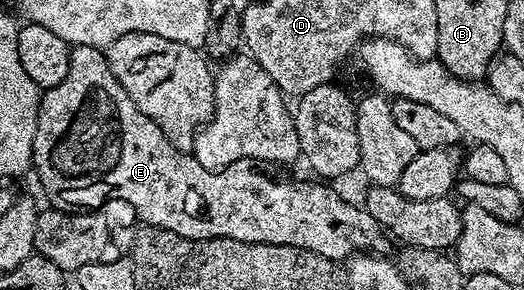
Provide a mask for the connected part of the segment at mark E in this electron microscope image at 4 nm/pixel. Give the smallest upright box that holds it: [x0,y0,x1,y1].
[32,46,388,264]

